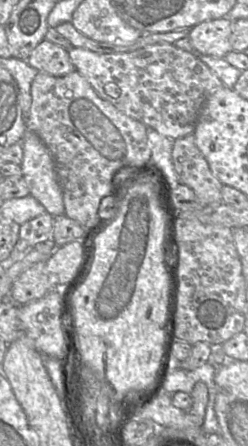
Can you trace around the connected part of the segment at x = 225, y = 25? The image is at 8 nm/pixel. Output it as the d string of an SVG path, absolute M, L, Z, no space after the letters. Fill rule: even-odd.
M220 18L201 22L190 28L188 39L190 44L201 54L215 58L224 58L231 50L232 21Z

